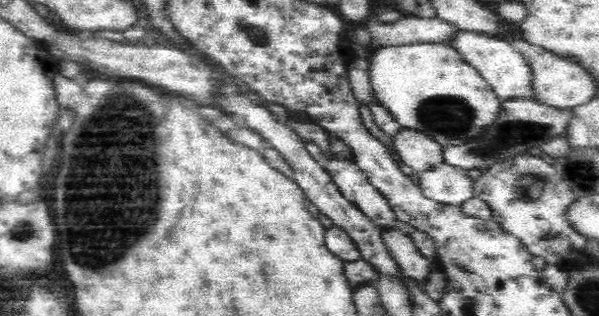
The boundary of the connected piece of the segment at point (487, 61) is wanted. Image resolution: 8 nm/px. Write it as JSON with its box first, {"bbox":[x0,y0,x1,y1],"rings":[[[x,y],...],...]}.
{"bbox":[452,31,534,102],"rings":[[[460,31],[452,40],[458,52],[486,79],[502,102],[514,99],[534,99],[534,71],[521,54],[514,51],[506,39],[482,33]]]}

